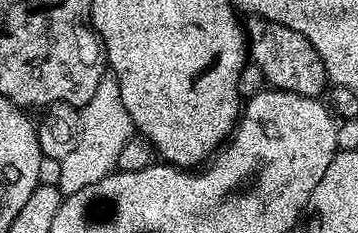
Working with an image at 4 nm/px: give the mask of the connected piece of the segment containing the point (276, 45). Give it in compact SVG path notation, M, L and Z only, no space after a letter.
M251 19L246 22L245 36L249 42L249 57L265 75L267 85L277 89L288 89L302 97L318 98L328 84L323 60L317 55L313 43L297 31L276 21Z

